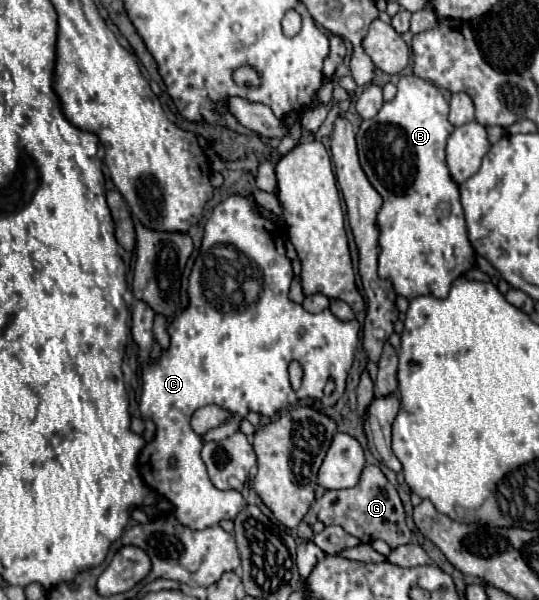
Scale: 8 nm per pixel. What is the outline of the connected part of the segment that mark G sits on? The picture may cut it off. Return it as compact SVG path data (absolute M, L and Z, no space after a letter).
M367 465L361 473L361 481L353 489L341 491L325 491L325 495L313 505L319 521L325 525L339 525L353 537L361 539L361 543L369 543L373 539L383 539L391 549L399 545L411 543L411 529L405 519L403 503L397 495L397 489L387 481L383 471L377 465Z

